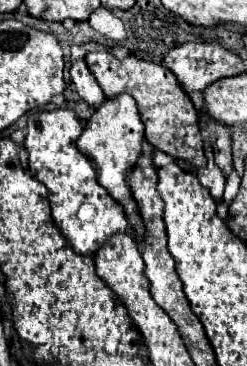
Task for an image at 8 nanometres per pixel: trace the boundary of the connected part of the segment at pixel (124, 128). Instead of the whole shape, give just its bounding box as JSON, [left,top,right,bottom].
[77,94,143,236]

